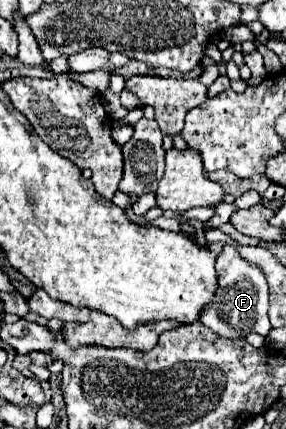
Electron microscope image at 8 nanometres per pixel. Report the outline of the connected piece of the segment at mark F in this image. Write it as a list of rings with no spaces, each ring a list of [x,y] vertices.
[[[224,246],[222,254],[216,260],[218,272],[218,288],[214,292],[214,300],[202,310],[200,322],[216,332],[222,338],[246,338],[246,334],[256,332],[268,336],[270,320],[268,320],[268,282],[260,268],[242,260],[232,246]]]

